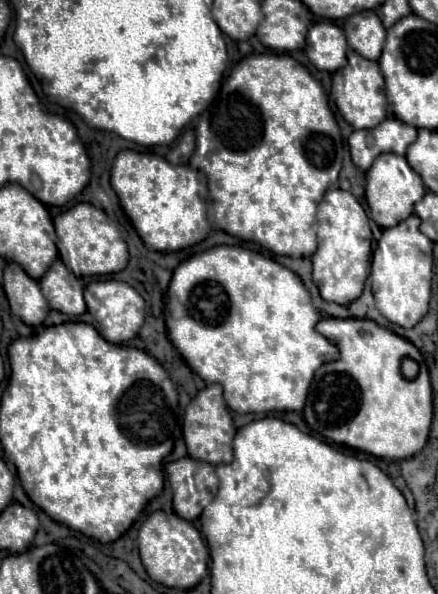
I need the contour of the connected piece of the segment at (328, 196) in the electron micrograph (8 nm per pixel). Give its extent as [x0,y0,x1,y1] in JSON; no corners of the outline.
[313,189,373,305]

